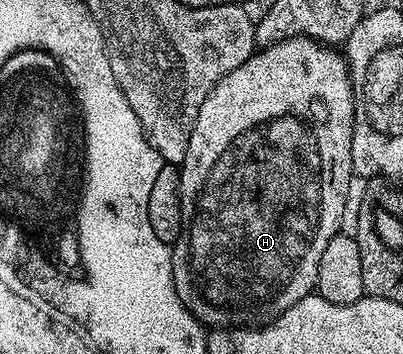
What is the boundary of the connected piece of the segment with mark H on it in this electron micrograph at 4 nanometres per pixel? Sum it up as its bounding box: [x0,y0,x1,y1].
[171,36,355,329]

